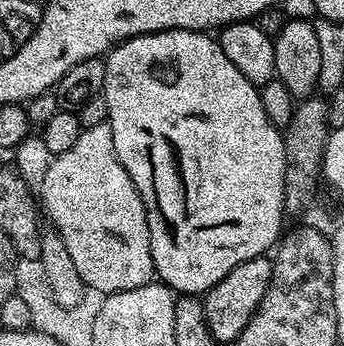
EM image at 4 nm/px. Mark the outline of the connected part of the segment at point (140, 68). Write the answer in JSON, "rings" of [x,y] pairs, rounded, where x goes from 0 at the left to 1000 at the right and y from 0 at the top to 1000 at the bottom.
{"rings":[[[451,90],[433,101],[395,101],[360,124],[340,124],[302,171],[308,234],[297,266],[314,306],[314,350],[331,384],[331,442],[343,465],[378,500],[378,523],[401,546],[424,604],[424,639],[436,662],[436,731],[453,769],[451,792],[462,815],[480,829],[500,832],[503,844],[526,855],[590,855],[608,841],[669,777],[703,766],[703,754],[753,749],[770,731],[799,717],[826,645],[826,592],[831,592],[826,552],[826,503],[831,500],[831,431],[826,390],[817,370],[802,367],[773,338],[773,315],[762,315],[756,266],[747,251],[669,179],[669,165],[645,153],[637,121],[613,98],[587,90]]]}

